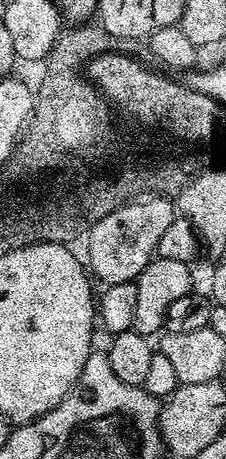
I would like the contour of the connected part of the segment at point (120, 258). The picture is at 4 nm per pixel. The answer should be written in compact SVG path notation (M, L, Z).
M148 196L132 201L128 205L119 206L105 218L90 225L87 232L87 240L89 239L87 265L92 276L98 282L103 281L106 286L136 282L143 267L147 267L153 260L159 238L163 231L167 231L167 227L171 227L174 216L175 205L172 200Z

